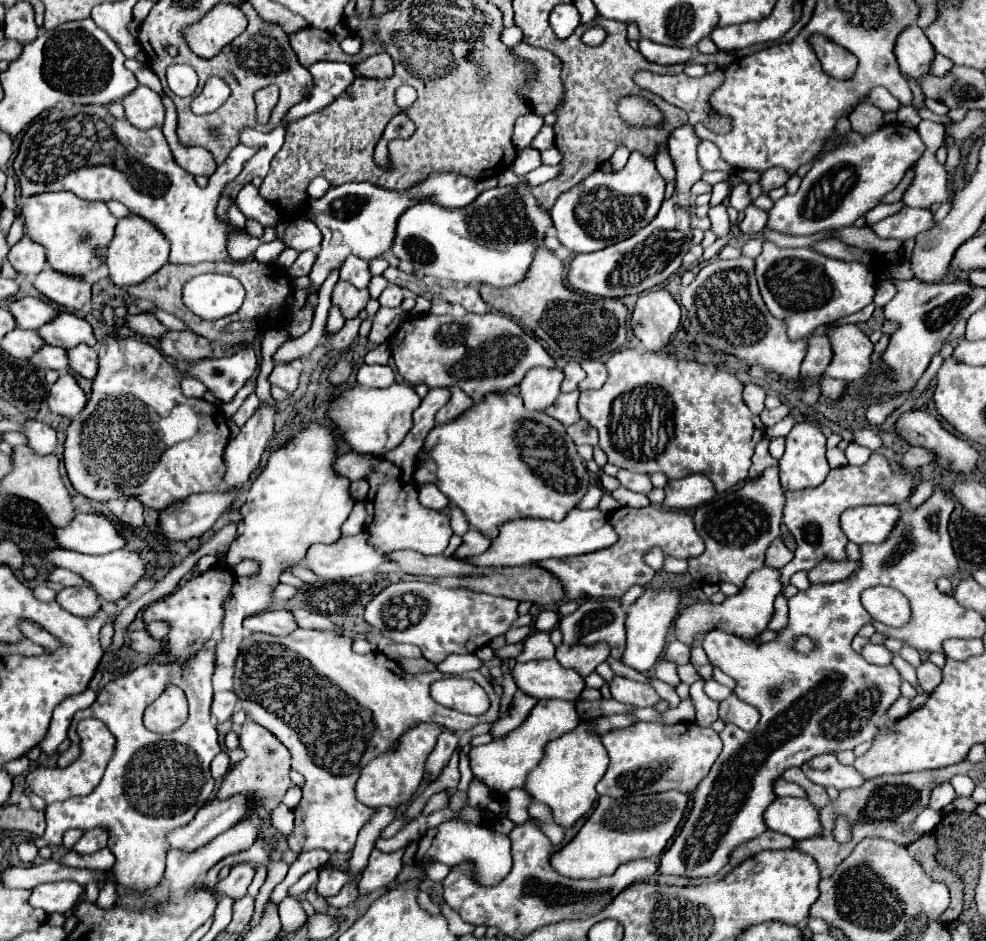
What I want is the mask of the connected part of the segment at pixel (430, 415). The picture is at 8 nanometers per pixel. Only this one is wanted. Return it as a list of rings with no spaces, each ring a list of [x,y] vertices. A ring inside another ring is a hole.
[[[446,387],[430,389],[428,395],[422,399],[420,407],[414,411],[414,427],[406,435],[404,443],[398,445],[394,451],[384,453],[382,459],[378,455],[374,457],[374,471],[368,475],[370,483],[366,499],[368,519],[364,529],[370,533],[372,545],[376,545],[382,553],[410,549],[422,555],[440,555],[448,547],[448,539],[452,537],[448,515],[442,515],[438,511],[420,505],[416,483],[412,477],[416,453],[422,449],[428,431],[434,427],[434,417],[440,411],[440,407],[444,407],[444,403],[448,403],[448,389]]]

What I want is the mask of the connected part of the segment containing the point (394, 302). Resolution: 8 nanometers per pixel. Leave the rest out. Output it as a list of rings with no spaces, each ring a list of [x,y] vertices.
[[[388,285],[378,301],[382,307],[398,307],[402,303],[402,299],[404,299],[402,289],[398,285]]]

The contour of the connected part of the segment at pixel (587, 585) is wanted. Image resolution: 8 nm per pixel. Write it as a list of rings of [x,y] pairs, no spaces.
[[[648,505],[642,509],[624,509],[622,507],[610,513],[608,521],[620,535],[620,541],[604,551],[596,551],[592,555],[580,555],[572,559],[546,559],[540,565],[558,575],[558,579],[566,587],[566,595],[570,599],[600,599],[614,597],[620,599],[632,585],[648,585],[654,577],[654,569],[644,563],[644,555],[660,547],[664,555],[676,559],[690,559],[704,553],[704,541],[694,529],[692,515],[684,511],[670,511],[658,505]]]

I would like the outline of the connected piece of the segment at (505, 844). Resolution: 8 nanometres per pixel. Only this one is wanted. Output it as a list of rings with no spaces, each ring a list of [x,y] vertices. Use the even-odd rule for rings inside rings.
[[[446,821],[436,829],[428,831],[420,839],[420,849],[416,853],[416,861],[426,869],[430,861],[440,861],[446,865],[458,865],[462,861],[474,861],[474,878],[481,885],[494,885],[508,875],[512,859],[510,859],[510,839],[506,835],[496,833],[486,823],[472,825],[462,821]]]

